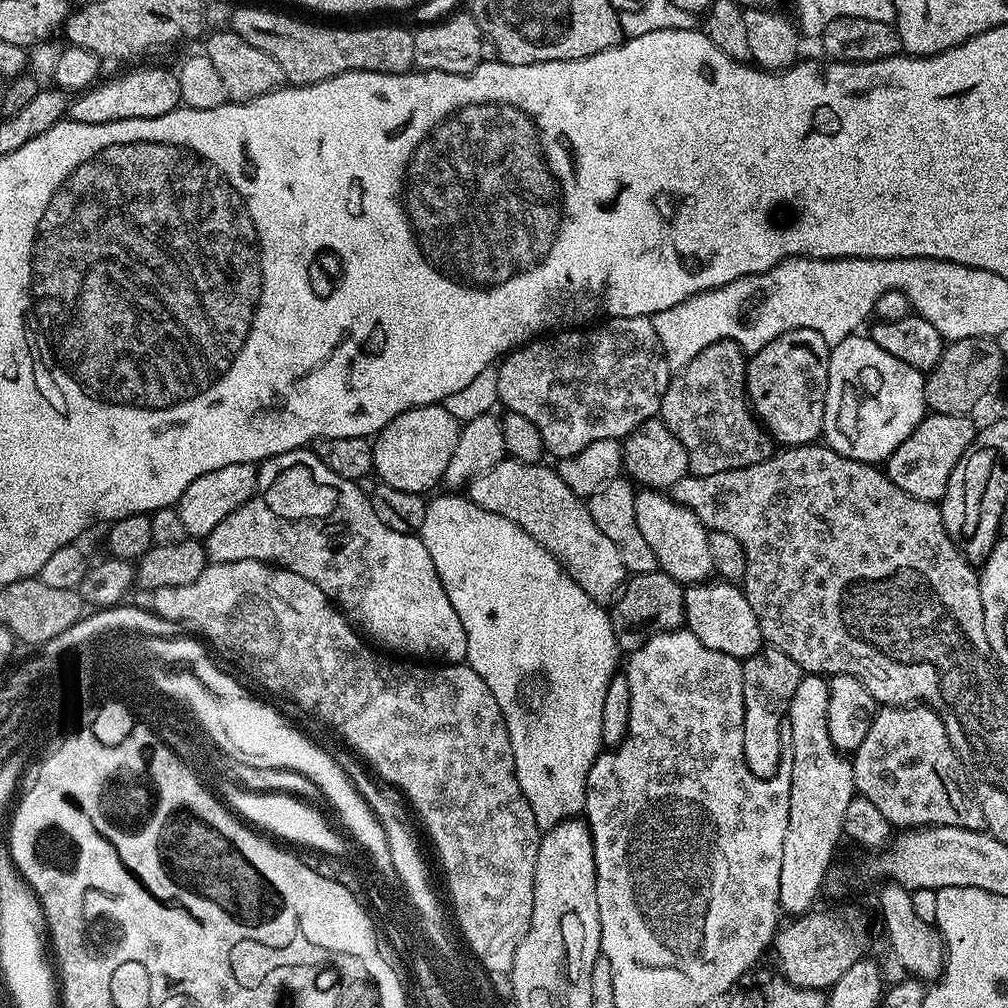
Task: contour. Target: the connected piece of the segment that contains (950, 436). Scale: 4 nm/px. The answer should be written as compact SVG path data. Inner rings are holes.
M941 412L925 415L914 434L910 434L910 438L906 438L906 442L902 442L902 446L898 446L898 450L894 450L894 454L890 454L886 461L890 482L914 498L933 502L943 500L950 474L954 474L954 466L958 466L962 454L966 454L978 431L978 424L972 418L968 414L955 416Z

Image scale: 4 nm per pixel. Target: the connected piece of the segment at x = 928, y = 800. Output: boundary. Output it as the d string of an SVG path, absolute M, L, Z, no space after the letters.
M926 704L881 707L851 762L857 793L869 799L897 829L937 824L977 830L985 827L972 778L954 750L942 718Z

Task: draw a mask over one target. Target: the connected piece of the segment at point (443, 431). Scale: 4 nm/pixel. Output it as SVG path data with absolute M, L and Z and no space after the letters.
M443 403L418 406L398 414L398 418L394 418L384 429L377 432L372 440L372 466L375 475L380 475L379 483L394 486L394 490L431 493L431 488L443 481L446 465L450 463L450 454L454 454L454 446L458 446L461 427L461 421L456 420L454 414L444 408Z

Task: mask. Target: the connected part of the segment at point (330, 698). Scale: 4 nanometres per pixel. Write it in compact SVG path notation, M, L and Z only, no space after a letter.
M243 560L242 562L212 562L209 563L206 570L202 570L202 574L198 574L198 578L194 578L194 582L188 583L186 586L166 586L165 588L157 588L151 593L152 604L150 603L151 611L155 612L156 615L166 618L170 622L175 624L183 625L185 629L193 628L193 633L199 634L213 649L217 648L220 652L229 652L238 663L248 663L248 668L253 672L254 675L260 679L260 684L264 688L269 688L272 692L277 692L280 696L285 696L288 700L293 700L296 704L301 704L308 712L313 712L317 721L326 723L332 729L335 729L339 733L340 739L352 752L359 754L371 767L374 769L375 775L379 777L381 781L389 780L392 784L397 784L402 791L408 795L406 797L407 803L412 803L416 807L416 812L420 815L420 820L424 823L424 828L428 831L428 836L432 839L432 844L436 847L436 852L440 855L440 864L444 867L444 872L448 875L448 896L452 899L452 908L456 911L456 920L460 923L460 928L464 931L464 936L468 939L467 947L473 956L476 956L481 964L488 970L489 973L496 974L496 972L504 972L504 974L511 973L512 963L514 962L514 954L518 950L518 946L522 942L522 938L528 933L529 928L532 926L532 911L534 910L534 878L536 877L536 867L538 866L538 846L540 845L540 838L542 835L542 829L538 826L538 822L534 818L534 810L530 810L530 802L526 800L526 794L522 792L522 786L518 784L518 778L516 777L516 767L514 766L514 754L512 753L512 747L510 746L510 734L506 730L506 722L502 718L502 710L498 706L498 698L494 698L494 694L490 694L490 686L486 686L486 682L482 682L482 678L479 674L470 667L467 662L461 662L459 664L442 664L432 662L413 662L408 658L397 658L392 654L385 654L383 651L377 650L357 629L354 627L351 620L348 619L345 613L341 612L339 607L333 601L328 599L321 588L314 586L314 582L310 582L310 578L302 578L302 574L294 574L290 570L285 568L277 568L274 564L265 564L263 560Z

